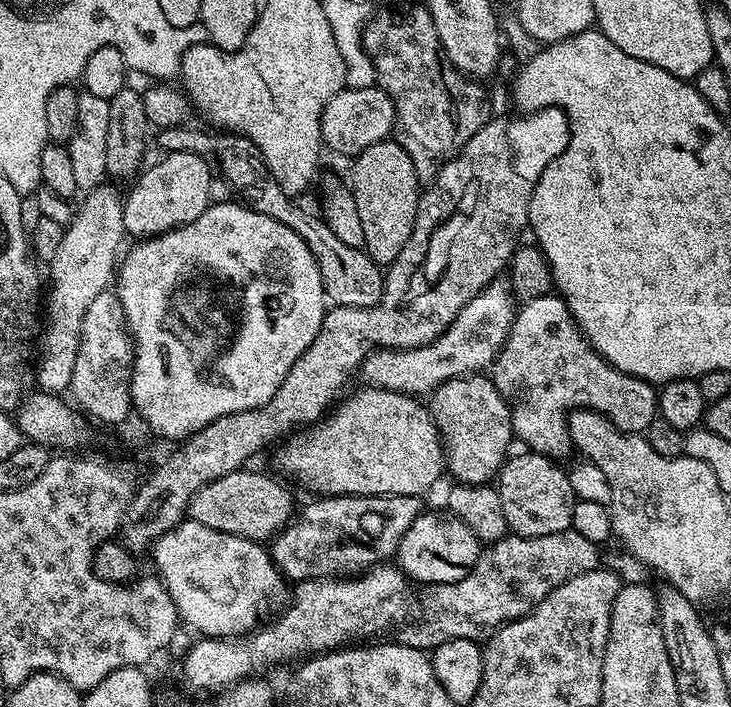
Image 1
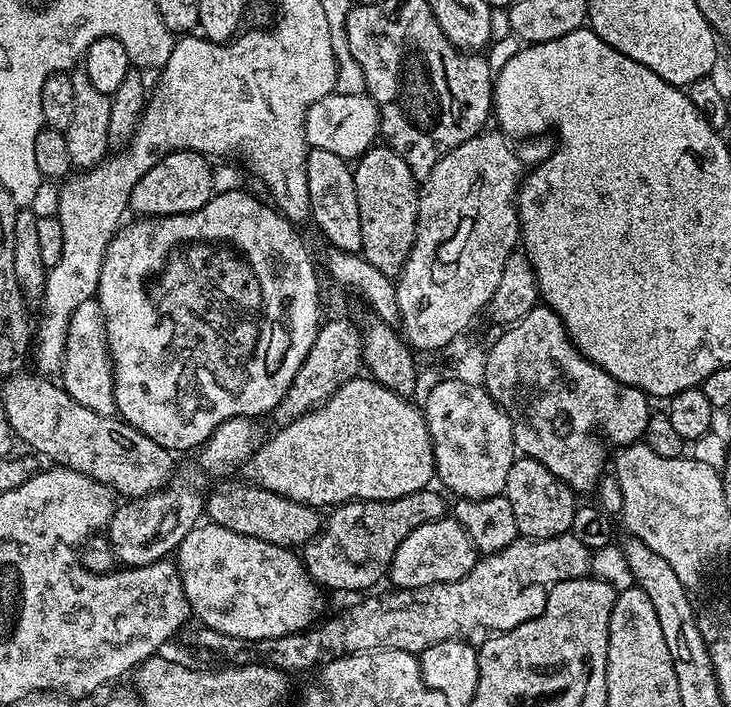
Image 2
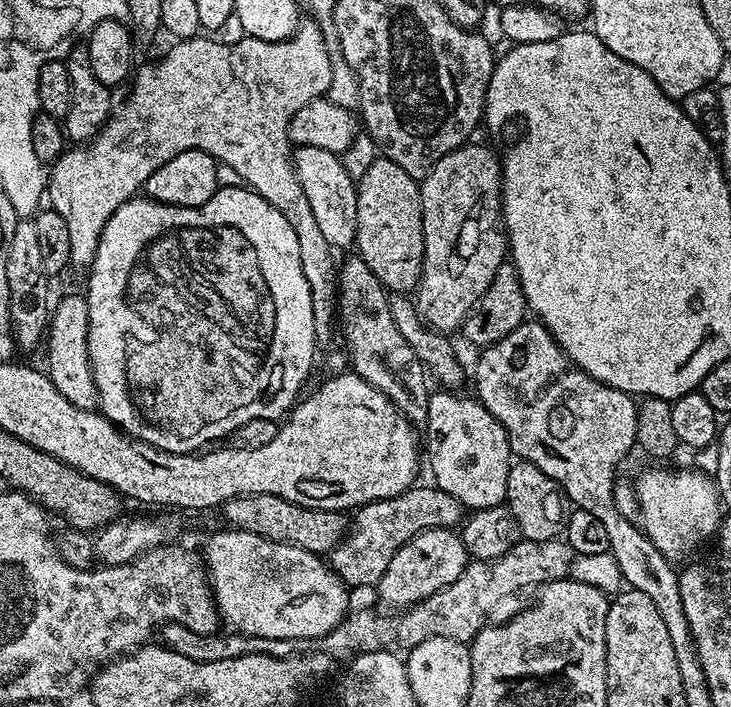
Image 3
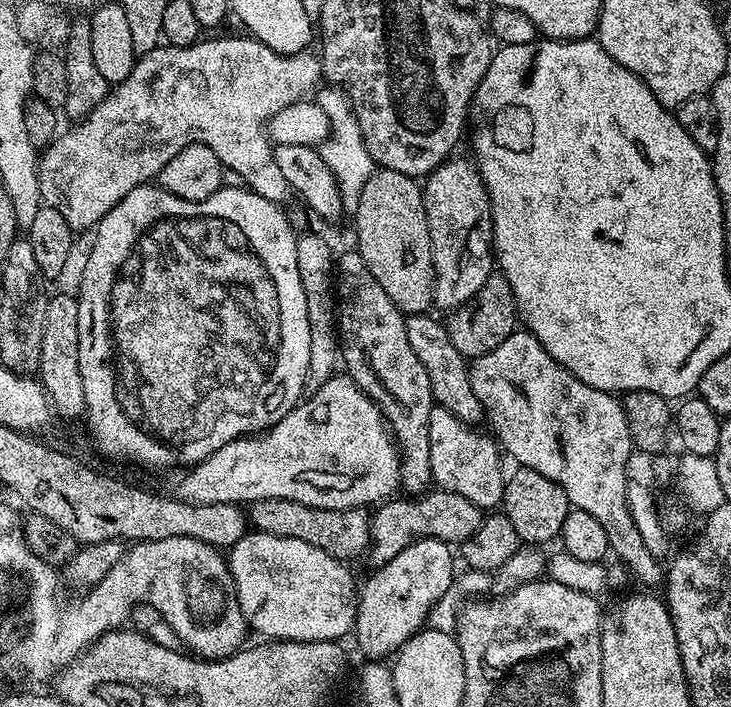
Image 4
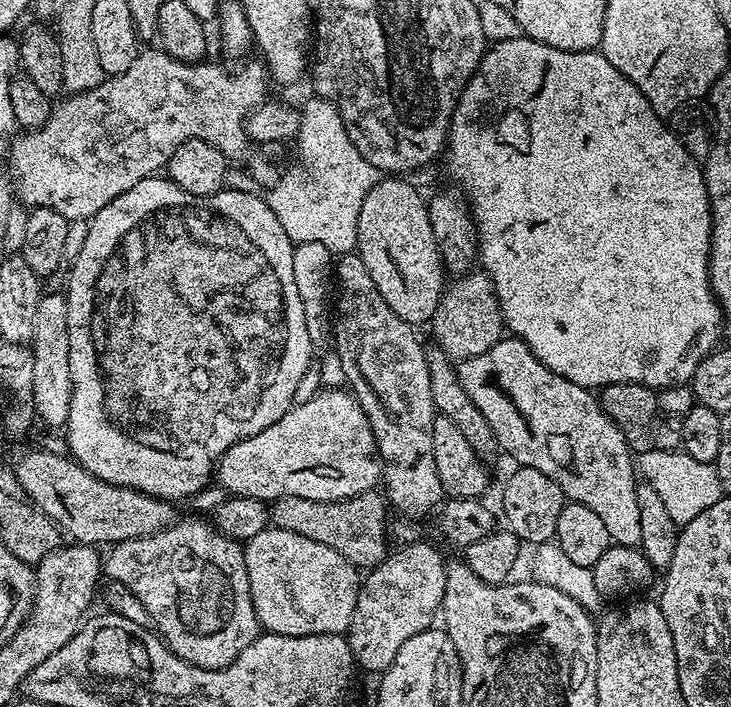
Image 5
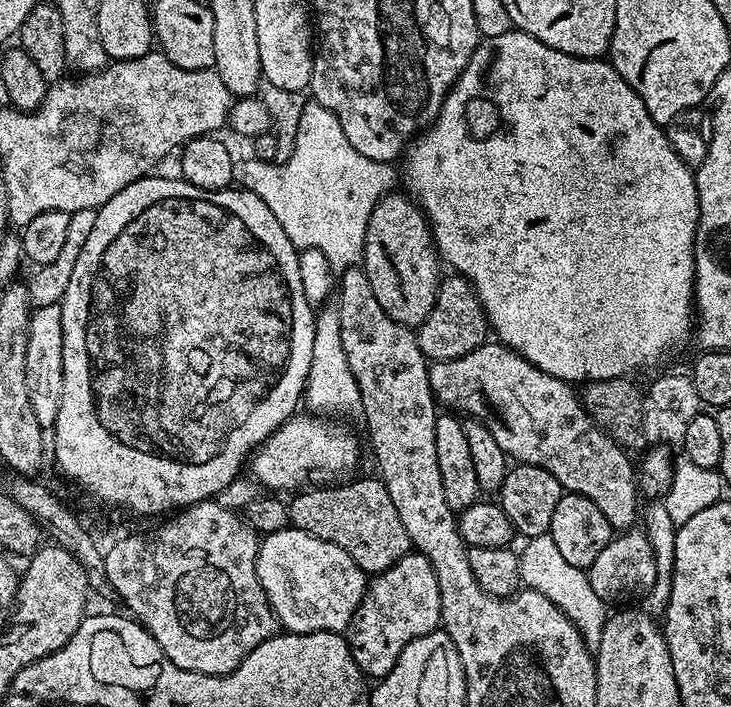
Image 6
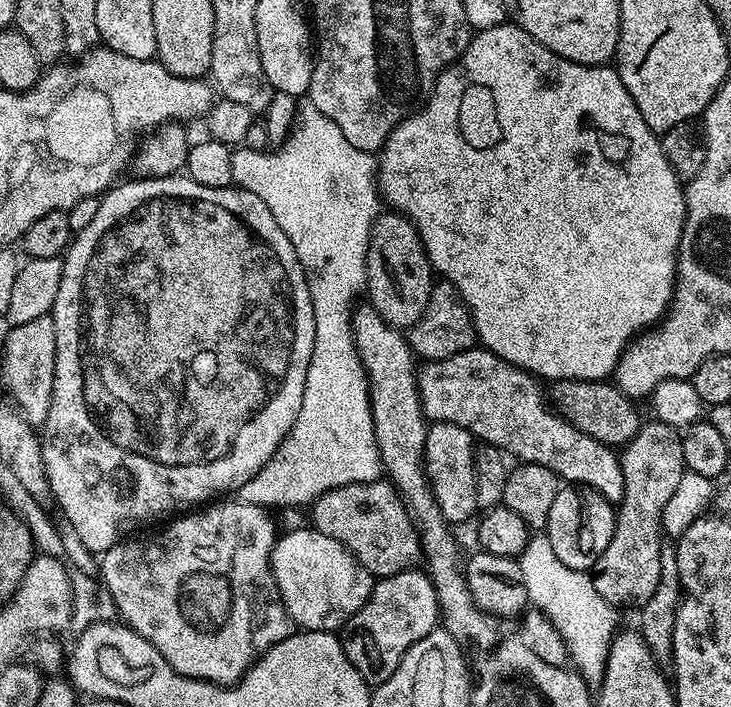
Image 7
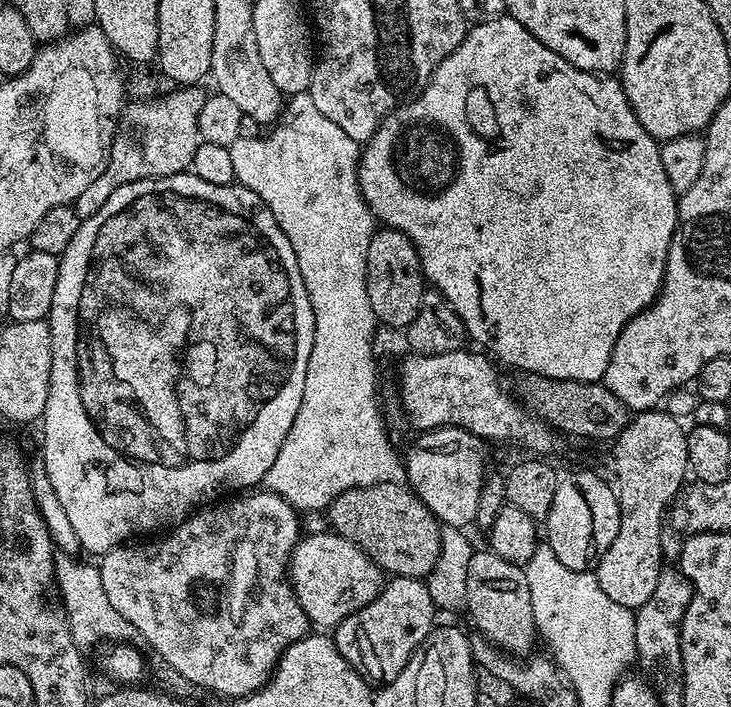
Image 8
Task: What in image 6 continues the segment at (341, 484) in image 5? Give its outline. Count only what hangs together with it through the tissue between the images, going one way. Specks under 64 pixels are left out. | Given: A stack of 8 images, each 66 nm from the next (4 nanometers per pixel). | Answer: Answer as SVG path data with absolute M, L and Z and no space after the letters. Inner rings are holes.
M293 414L270 438L266 438L263 444L252 453L250 457L251 479L261 489L280 490L276 488L292 488L300 490L305 486L332 486L337 482L344 482L353 475L356 463L360 460L360 440L346 428L345 423L329 422L316 414Z

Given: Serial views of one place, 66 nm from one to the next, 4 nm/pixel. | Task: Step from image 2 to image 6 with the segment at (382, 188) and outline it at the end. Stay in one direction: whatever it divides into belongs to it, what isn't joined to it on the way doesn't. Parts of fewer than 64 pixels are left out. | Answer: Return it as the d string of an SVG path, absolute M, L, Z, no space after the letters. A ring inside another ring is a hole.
M407 195L381 196L366 226L362 267L378 303L394 322L413 330L419 328L434 306L436 291L442 279L442 261L432 240L432 225L419 204Z

